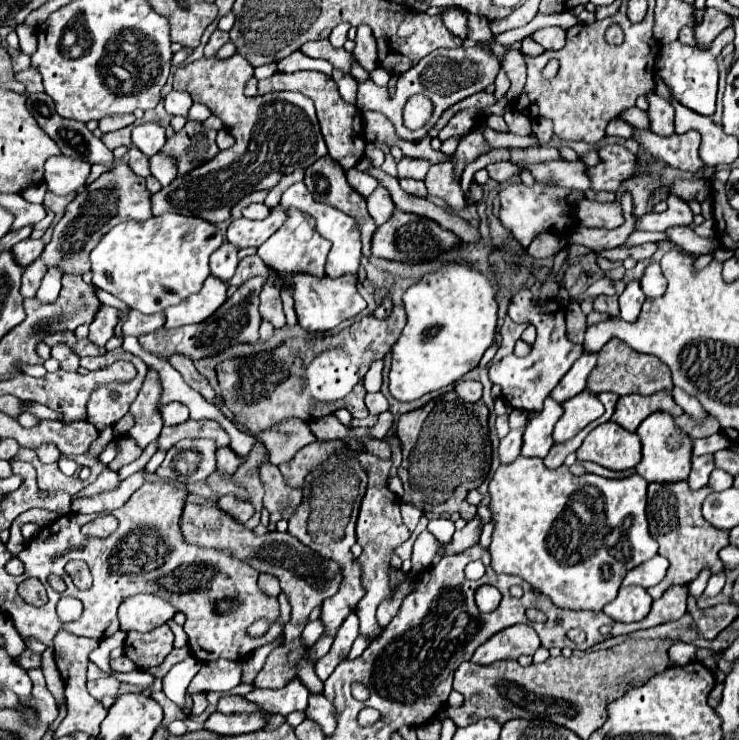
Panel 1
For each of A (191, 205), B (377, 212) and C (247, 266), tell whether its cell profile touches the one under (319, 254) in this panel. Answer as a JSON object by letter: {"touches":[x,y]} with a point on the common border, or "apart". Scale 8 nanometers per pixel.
{"A":"apart","B":"apart","C":{"touches":[265,262]}}

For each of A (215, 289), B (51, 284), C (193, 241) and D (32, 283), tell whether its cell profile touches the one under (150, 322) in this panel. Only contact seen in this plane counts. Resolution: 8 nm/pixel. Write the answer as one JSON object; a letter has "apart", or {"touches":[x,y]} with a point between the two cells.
{"A":{"touches":[165,319]},"B":"apart","C":{"touches":[145,313]},"D":"apart"}

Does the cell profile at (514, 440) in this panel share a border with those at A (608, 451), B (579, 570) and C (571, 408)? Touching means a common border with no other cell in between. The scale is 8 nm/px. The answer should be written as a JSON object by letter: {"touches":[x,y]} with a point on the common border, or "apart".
{"A":"apart","B":{"touches":[510,461]},"C":"apart"}

